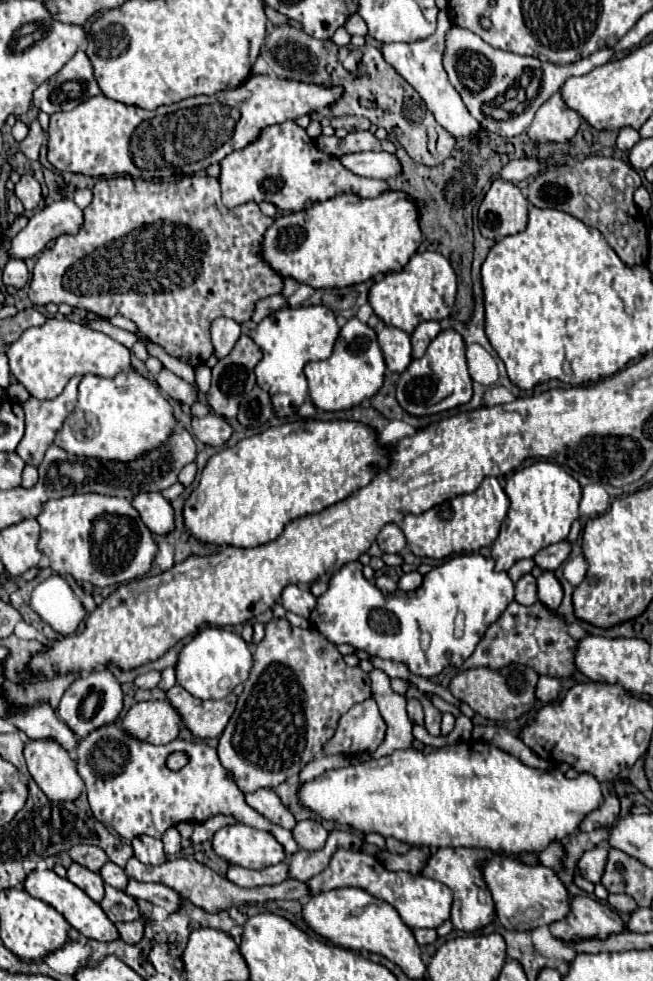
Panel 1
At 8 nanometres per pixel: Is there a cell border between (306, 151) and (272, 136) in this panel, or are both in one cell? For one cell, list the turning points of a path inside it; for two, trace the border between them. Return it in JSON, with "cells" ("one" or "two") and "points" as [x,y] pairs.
{"cells":"one","points":[[303,157]]}

